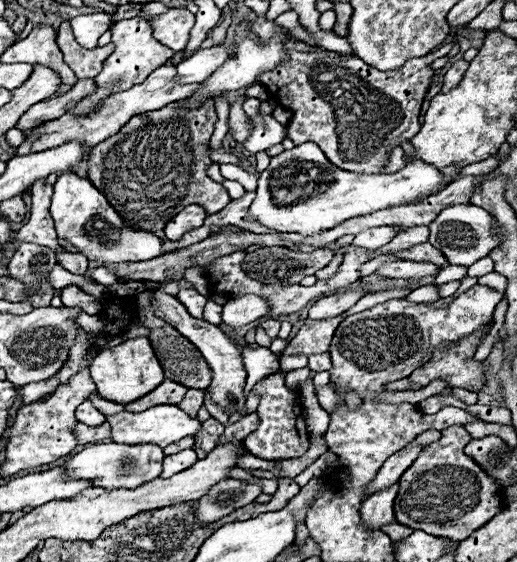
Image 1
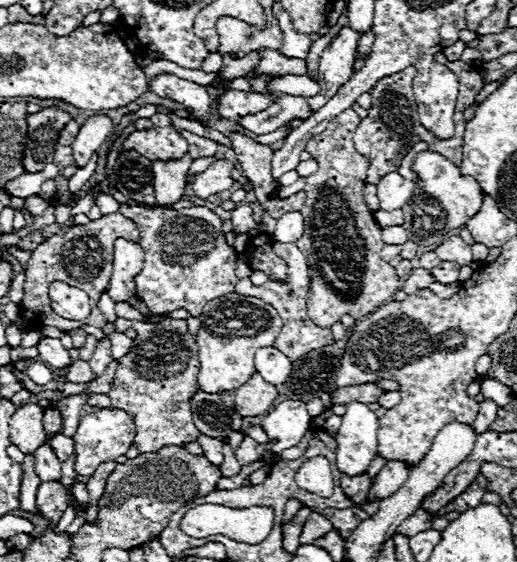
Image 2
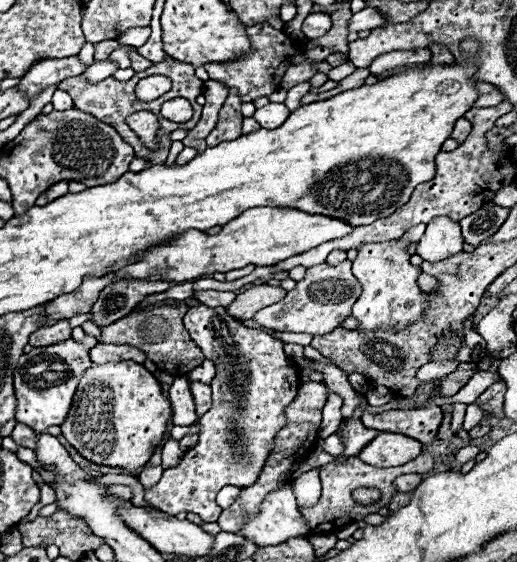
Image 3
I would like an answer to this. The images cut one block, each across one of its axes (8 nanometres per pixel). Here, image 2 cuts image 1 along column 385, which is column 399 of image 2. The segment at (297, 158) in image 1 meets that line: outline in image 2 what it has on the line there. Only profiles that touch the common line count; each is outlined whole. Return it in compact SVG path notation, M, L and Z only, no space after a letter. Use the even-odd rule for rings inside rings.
M398 172L386 174L378 184L378 200L380 200L380 210L398 210L402 208L408 198L412 198L416 184L402 178Z

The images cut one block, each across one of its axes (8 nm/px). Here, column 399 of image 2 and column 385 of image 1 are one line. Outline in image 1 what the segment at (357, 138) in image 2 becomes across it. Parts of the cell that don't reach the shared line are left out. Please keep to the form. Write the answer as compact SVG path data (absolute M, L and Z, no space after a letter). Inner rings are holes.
M288 38L288 56L290 58L288 62L284 62L284 66L278 66L276 70L262 74L260 84L264 84L266 90L272 96L276 96L284 108L292 112L292 120L288 124L288 138L294 140L294 144L314 142L320 146L320 150L334 166L358 174L376 174L384 170L390 152L396 146L412 140L420 132L420 120L418 120L420 106L430 88L432 74L434 74L428 62L438 58L436 52L430 52L424 58L412 58L400 70L390 70L390 72L372 70L356 56L342 56L340 60L340 54L332 54L316 46L308 46L304 42L298 42L296 46L294 38Z

